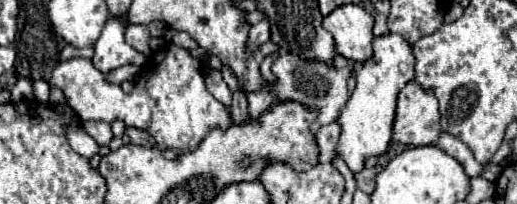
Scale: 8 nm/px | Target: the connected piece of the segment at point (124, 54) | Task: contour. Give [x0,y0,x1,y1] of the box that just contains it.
[91,17,148,73]

